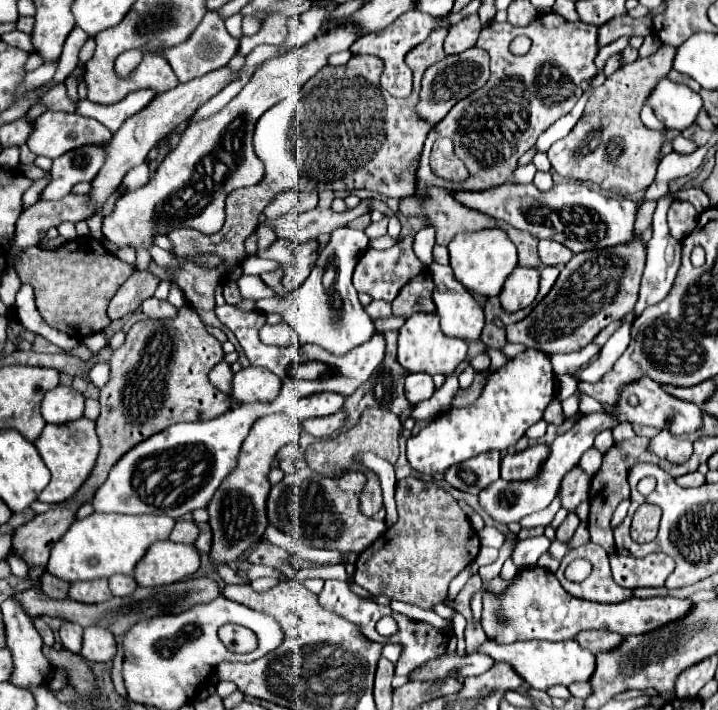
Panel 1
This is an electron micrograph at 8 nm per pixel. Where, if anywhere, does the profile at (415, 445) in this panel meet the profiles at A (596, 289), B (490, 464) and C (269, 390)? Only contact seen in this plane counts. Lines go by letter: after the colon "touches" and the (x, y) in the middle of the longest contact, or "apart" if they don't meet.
A: touches (537, 350)
B: touches (474, 456)
C: apart

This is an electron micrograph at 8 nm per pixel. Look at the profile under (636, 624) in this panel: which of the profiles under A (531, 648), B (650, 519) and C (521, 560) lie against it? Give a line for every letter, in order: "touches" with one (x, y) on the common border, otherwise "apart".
A: touches (530, 639)
B: apart
C: touches (528, 566)

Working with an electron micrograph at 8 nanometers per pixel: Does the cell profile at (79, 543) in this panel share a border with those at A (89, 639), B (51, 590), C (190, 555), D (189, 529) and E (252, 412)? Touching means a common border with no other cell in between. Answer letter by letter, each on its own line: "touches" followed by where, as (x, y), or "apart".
A: apart
B: touches (57, 577)
C: touches (146, 552)
D: touches (172, 529)
E: touches (136, 514)

